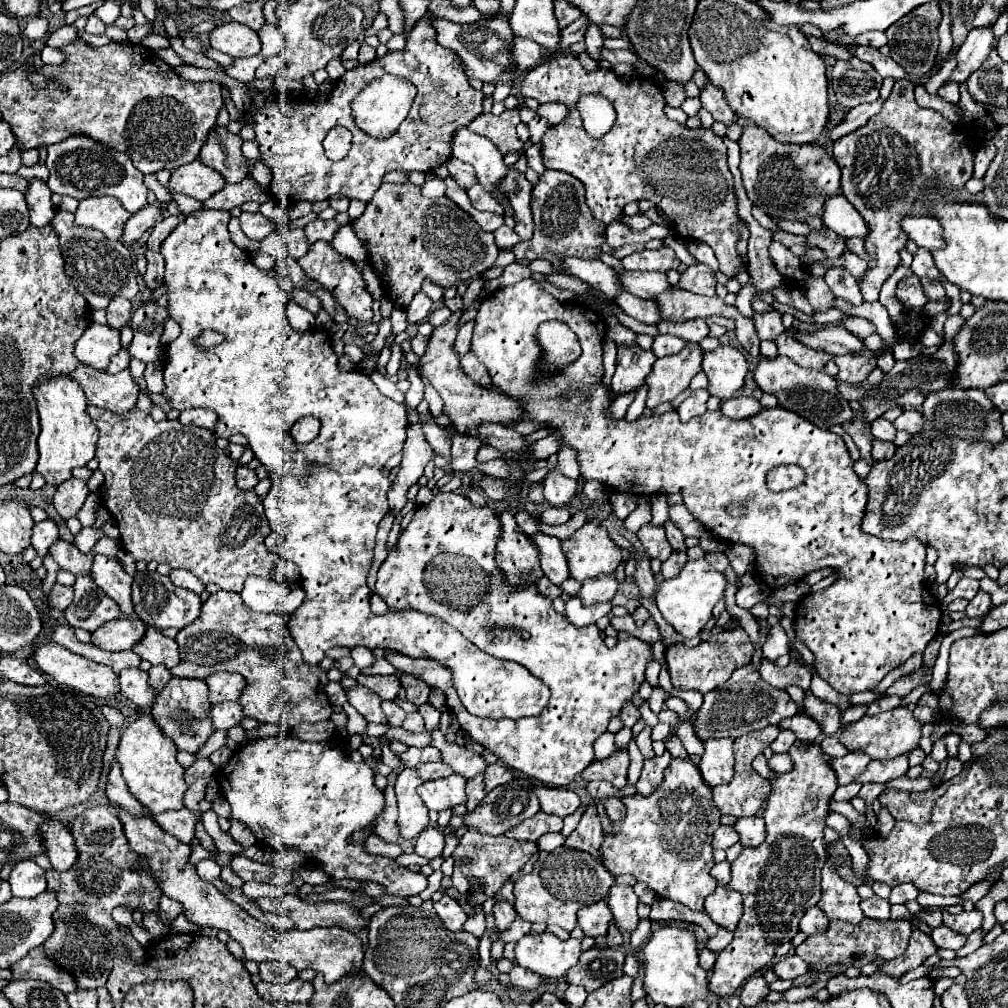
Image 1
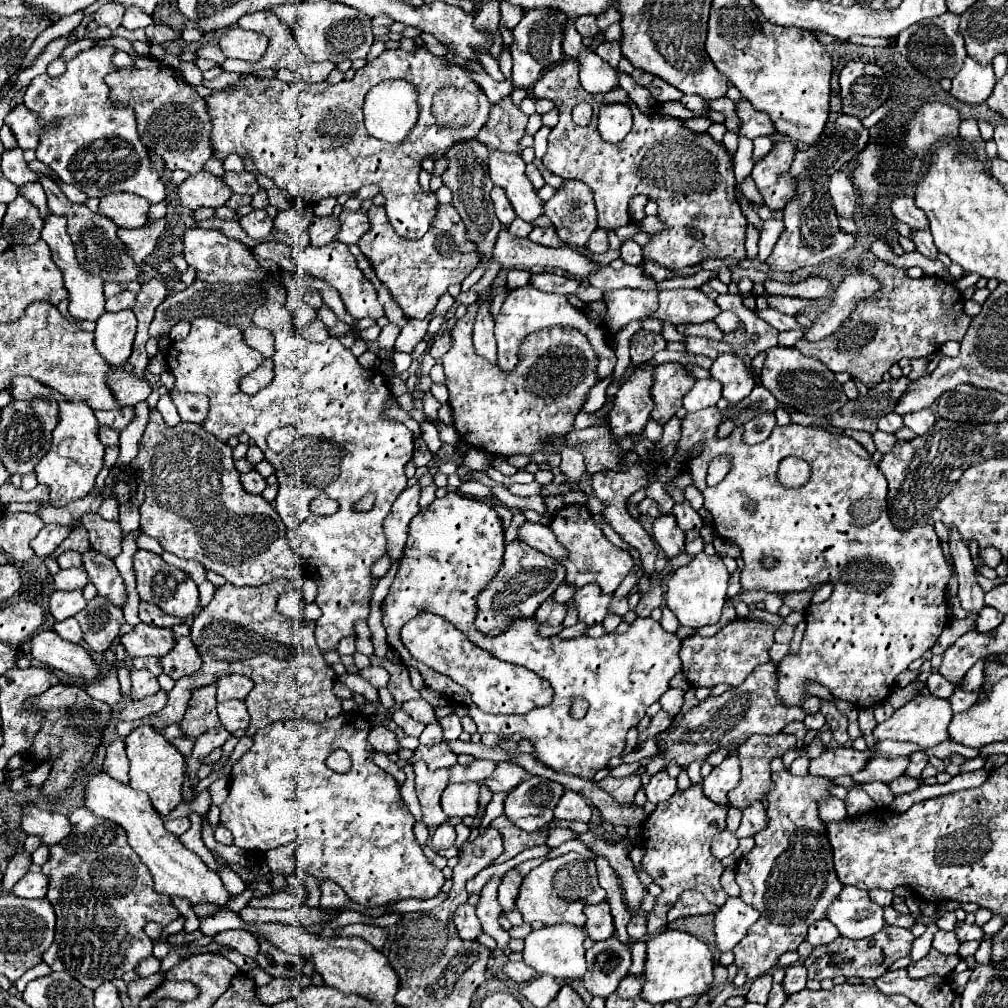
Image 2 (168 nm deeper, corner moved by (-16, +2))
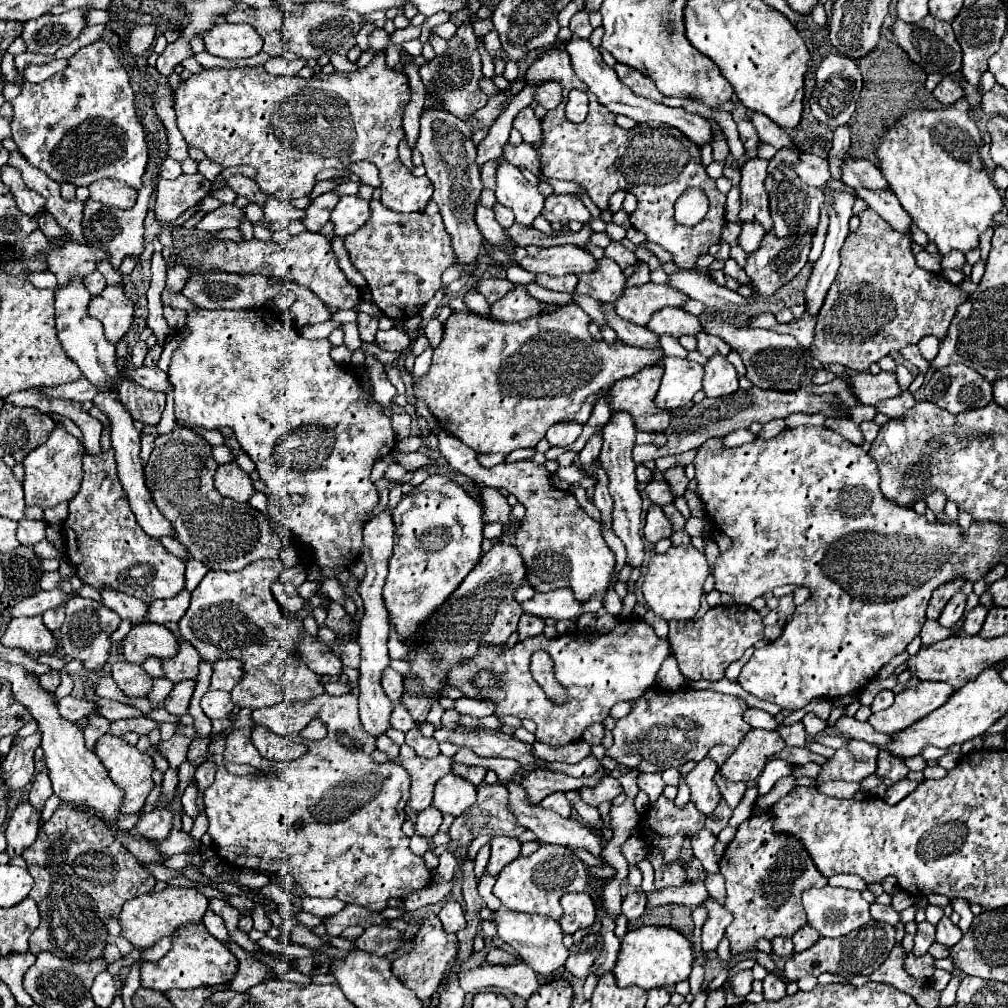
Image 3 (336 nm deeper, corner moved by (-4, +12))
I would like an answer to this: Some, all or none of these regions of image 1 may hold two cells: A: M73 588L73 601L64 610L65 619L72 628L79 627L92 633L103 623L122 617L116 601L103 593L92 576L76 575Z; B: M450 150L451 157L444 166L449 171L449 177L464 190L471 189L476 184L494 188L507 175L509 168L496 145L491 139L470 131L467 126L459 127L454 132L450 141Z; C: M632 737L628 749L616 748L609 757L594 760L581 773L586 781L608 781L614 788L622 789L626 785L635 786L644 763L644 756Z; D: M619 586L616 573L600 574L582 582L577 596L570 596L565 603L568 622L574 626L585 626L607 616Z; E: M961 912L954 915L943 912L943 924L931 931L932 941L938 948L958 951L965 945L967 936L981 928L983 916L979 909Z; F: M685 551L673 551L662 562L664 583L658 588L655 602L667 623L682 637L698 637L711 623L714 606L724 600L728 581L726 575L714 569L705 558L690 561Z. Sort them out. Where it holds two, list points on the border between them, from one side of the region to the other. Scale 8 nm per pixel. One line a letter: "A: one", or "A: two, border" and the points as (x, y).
A: one
B: two, border (451, 156), (467, 162), (473, 168), (479, 183)
C: two, border (628, 749), (629, 761), (625, 777), (627, 784)
D: two, border (576, 596), (587, 605), (600, 602), (610, 603)
E: two, border (943, 924), (955, 931), (966, 936)
F: two, border (689, 560), (674, 577), (664, 580)

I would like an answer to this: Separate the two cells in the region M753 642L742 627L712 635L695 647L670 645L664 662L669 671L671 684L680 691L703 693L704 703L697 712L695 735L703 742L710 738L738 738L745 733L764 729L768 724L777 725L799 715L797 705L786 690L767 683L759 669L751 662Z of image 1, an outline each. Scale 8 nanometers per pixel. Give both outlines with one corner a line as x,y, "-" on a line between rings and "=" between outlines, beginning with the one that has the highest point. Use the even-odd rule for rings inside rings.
739,626
712,635
707,641
702,641
691,649
681,644
670,645
665,652
664,664
669,671
671,684
680,691
698,691
706,694
726,683
736,669
751,662
755,649
752,644
749,635
=
752,662
736,669
726,683
708,691
703,698
695,727
695,735
703,742
710,738
738,738
750,731
764,729
768,724
779,726
781,721
800,713
800,705
790,698
787,691
767,683

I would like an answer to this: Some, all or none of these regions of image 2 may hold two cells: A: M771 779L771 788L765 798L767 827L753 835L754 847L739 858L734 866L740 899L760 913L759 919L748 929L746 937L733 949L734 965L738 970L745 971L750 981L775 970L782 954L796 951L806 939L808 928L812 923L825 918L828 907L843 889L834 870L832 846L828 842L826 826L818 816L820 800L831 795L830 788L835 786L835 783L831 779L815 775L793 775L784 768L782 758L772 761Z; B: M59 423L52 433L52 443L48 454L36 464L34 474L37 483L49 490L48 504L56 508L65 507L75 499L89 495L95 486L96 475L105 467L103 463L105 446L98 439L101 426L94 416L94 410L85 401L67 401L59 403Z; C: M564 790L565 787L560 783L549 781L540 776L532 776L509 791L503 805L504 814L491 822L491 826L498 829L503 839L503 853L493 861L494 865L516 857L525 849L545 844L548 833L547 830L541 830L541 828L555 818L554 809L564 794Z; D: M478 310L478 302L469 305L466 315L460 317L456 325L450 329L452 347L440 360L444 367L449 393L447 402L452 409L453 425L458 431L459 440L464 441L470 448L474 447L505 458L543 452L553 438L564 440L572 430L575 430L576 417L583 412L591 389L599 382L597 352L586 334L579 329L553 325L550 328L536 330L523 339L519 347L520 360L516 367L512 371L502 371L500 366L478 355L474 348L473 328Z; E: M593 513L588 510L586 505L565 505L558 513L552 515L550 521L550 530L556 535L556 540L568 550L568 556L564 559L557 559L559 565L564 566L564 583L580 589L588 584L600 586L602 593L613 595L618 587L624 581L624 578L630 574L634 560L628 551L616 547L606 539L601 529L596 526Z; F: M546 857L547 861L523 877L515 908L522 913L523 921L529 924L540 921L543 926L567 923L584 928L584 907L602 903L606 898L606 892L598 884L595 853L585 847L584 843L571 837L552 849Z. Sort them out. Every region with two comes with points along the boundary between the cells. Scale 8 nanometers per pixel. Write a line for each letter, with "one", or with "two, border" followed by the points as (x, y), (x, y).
A: one
B: one
C: two, border (504, 814), (521, 829), (527, 831), (540, 830)
D: one
E: one
F: two, border (547, 858), (554, 858), (572, 851), (578, 852), (594, 862)

